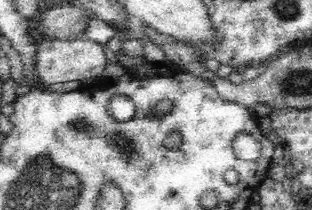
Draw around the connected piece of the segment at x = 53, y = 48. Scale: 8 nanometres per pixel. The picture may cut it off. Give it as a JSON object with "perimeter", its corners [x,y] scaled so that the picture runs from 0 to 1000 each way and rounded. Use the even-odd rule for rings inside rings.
{"perimeter":[[[157,181],[125,200],[125,262],[119,271],[125,343],[138,395],[215,395],[272,371],[321,371],[349,338],[349,271],[330,200],[298,195],[285,181]]]}

